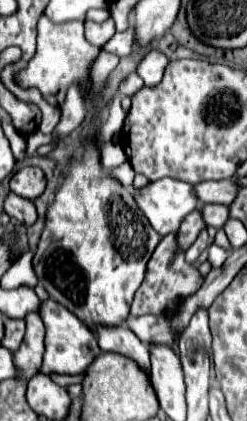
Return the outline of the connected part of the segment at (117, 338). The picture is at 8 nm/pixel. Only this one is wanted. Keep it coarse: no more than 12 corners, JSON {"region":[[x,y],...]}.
{"region":[[96,327],[104,353],[124,353],[150,375],[150,349],[128,327]]}

